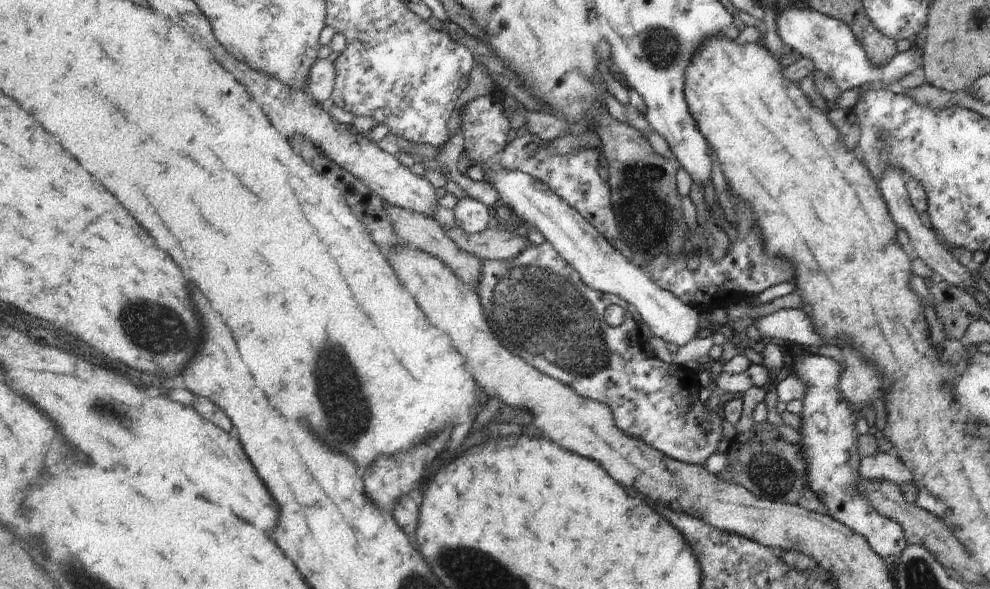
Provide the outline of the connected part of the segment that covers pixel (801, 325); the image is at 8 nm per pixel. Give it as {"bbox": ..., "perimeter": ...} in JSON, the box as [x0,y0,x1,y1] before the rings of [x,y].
{"bbox":[755,308,881,414],"perimeter":[[[779,308],[777,312],[773,314],[767,314],[759,320],[755,320],[755,328],[763,334],[763,340],[769,342],[795,342],[803,348],[839,348],[841,350],[841,372],[837,376],[837,382],[835,382],[835,392],[839,394],[839,398],[847,404],[847,408],[851,410],[851,414],[861,414],[861,410],[865,406],[869,406],[867,402],[873,398],[873,394],[879,390],[881,386],[881,380],[877,378],[873,366],[867,366],[865,362],[861,362],[859,358],[859,352],[855,348],[851,348],[851,344],[845,344],[841,340],[835,340],[833,344],[829,342],[829,338],[821,336],[815,328],[813,328],[813,322],[811,322],[811,316],[807,316],[807,312],[803,308],[797,308],[797,310],[791,310],[791,308]]]}

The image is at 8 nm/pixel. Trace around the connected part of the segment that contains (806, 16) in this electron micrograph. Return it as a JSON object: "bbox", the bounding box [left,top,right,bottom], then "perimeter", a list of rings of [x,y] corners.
{"bbox":[777,6,923,92],"perimeter":[[[777,6],[777,36],[791,52],[801,54],[801,58],[807,58],[815,72],[821,72],[821,76],[831,78],[835,86],[845,92],[859,86],[891,86],[899,82],[903,76],[909,74],[921,74],[923,70],[923,50],[919,46],[911,46],[909,50],[897,52],[891,60],[885,64],[871,64],[871,60],[865,56],[863,48],[859,46],[859,40],[853,36],[853,32],[839,20],[833,20],[829,16],[809,12],[809,10],[795,10],[791,6]]]}

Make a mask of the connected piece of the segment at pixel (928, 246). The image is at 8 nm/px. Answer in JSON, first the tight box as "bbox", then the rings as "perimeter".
{"bbox":[877,168,973,290],"perimeter":[[[885,168],[885,172],[883,172],[883,176],[881,176],[877,188],[879,188],[879,196],[881,196],[881,200],[883,200],[883,204],[885,204],[887,212],[889,212],[889,218],[893,220],[895,228],[897,228],[897,230],[905,230],[905,234],[907,234],[907,238],[909,238],[909,244],[913,246],[917,258],[919,258],[925,266],[929,266],[929,268],[933,270],[935,278],[943,278],[943,282],[953,284],[953,286],[957,286],[957,288],[961,288],[961,290],[965,290],[967,286],[971,288],[973,282],[971,282],[969,272],[965,270],[965,266],[961,266],[961,264],[953,258],[951,250],[945,248],[945,246],[937,240],[937,234],[935,234],[931,228],[927,228],[927,226],[921,222],[921,216],[911,208],[909,194],[907,194],[907,190],[905,190],[903,174],[897,172],[895,168],[893,168],[893,170],[891,170],[891,168],[889,168],[889,170]]]}

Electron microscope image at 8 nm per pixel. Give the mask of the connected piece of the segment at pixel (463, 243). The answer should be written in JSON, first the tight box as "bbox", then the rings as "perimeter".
{"bbox":[447,226,535,262],"perimeter":[[[461,226],[447,230],[447,234],[463,248],[465,252],[473,252],[475,256],[483,258],[485,262],[493,260],[515,260],[525,250],[533,248],[535,244],[523,234],[523,230],[499,226],[497,230],[485,230],[481,234],[467,234]]]}

